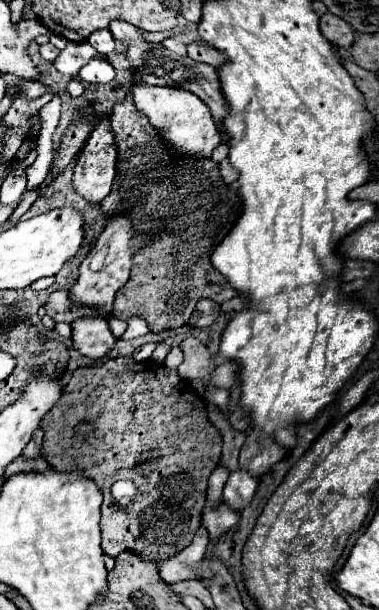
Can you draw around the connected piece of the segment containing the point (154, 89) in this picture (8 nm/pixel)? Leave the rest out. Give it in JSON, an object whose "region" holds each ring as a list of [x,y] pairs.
{"region":[[[139,84],[133,88],[133,100],[139,110],[163,132],[163,138],[177,150],[187,152],[189,156],[211,156],[213,148],[221,142],[221,132],[217,124],[213,122],[213,116],[209,108],[191,92],[183,92],[177,88],[159,88],[159,86],[147,86]]]}

